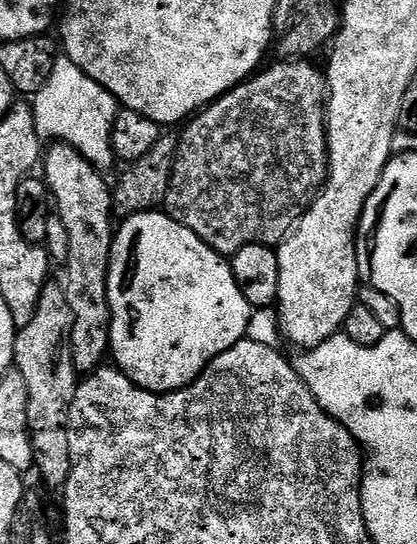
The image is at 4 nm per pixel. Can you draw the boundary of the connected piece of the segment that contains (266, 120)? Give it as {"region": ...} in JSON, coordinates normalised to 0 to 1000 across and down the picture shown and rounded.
{"region":[[[734,107],[664,116],[650,125],[631,123],[600,145],[523,178],[432,243],[427,289],[396,381],[422,408],[444,412],[511,463],[544,474],[559,474],[585,452],[674,449],[782,340],[791,313],[782,267],[782,134]]]}

